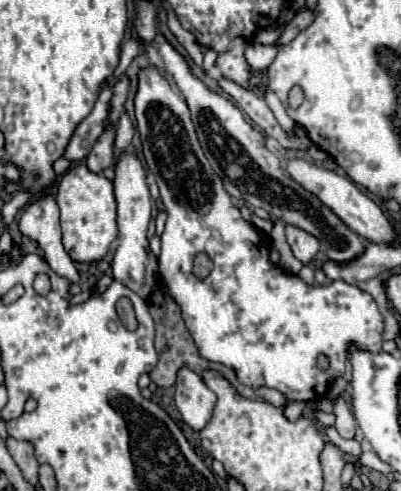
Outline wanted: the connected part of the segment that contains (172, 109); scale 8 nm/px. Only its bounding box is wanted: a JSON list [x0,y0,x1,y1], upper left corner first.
[135,66,385,402]

